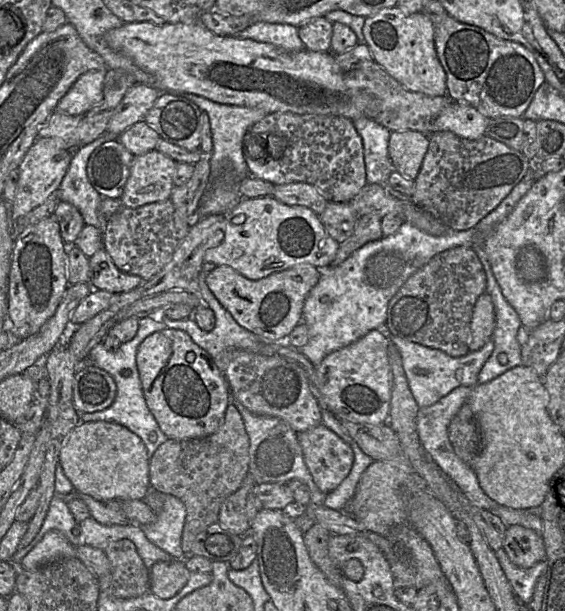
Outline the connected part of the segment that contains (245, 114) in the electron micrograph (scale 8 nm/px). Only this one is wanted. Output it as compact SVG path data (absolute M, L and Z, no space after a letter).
M171 93L184 96L193 101L202 111L209 115L213 140L213 149L209 155L209 187L214 179L221 174L225 166L232 167L240 177L246 177L250 175L248 173L245 157L243 154L243 138L248 129L264 118L267 113L262 109L217 103L196 94Z

